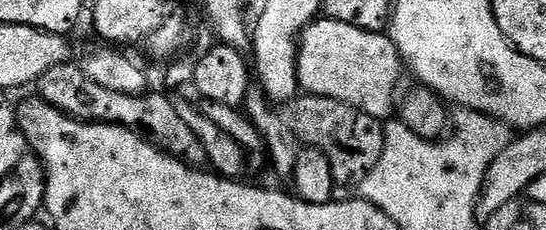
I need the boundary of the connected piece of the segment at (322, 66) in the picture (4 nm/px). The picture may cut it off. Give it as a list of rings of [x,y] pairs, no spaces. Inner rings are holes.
[[[320,17],[301,32],[295,78],[306,94],[336,99],[383,121],[395,103],[395,90],[399,87],[399,51],[387,33],[357,29],[345,25],[345,21]]]

